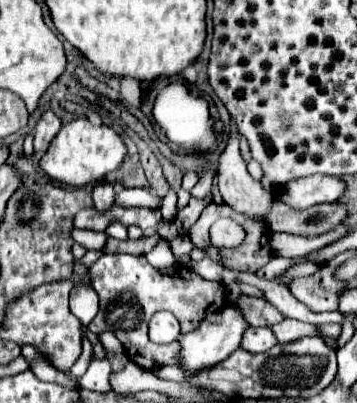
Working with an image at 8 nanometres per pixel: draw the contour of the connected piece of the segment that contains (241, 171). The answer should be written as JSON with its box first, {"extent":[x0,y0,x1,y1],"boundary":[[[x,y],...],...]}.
{"extent":[218,123,272,221],"boundary":[[[234,123],[230,125],[228,145],[220,155],[218,187],[224,203],[228,203],[232,209],[266,221],[266,211],[270,209],[272,197],[262,189],[258,181],[248,175],[246,163],[240,155],[240,135]]]}

